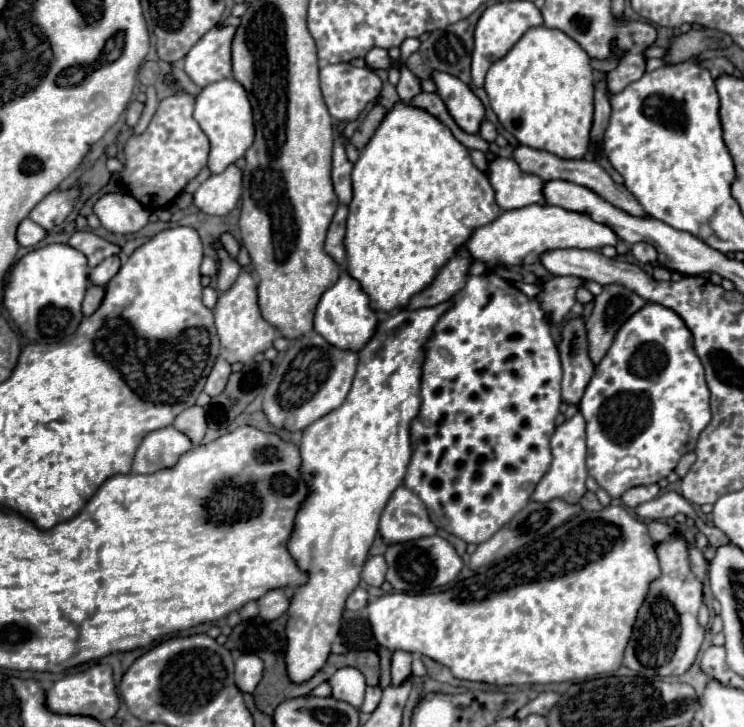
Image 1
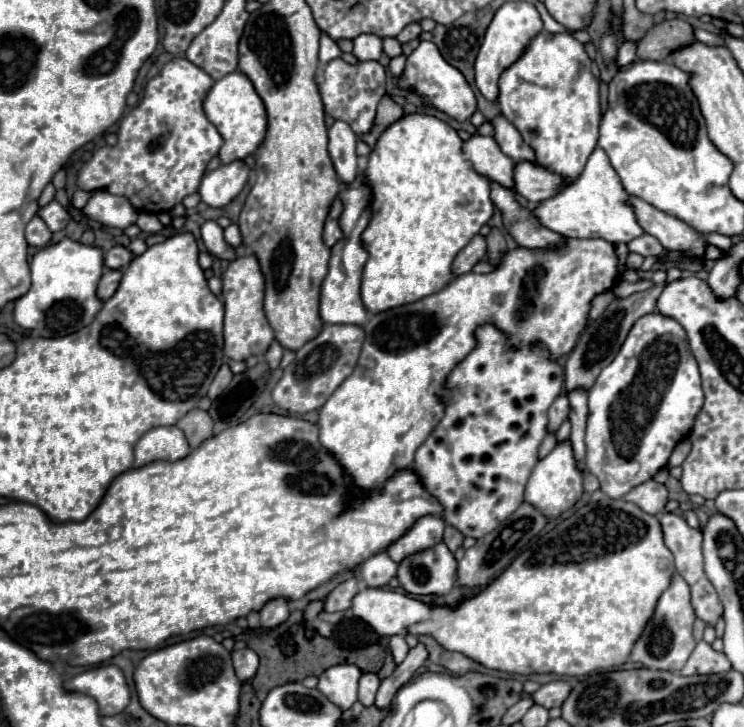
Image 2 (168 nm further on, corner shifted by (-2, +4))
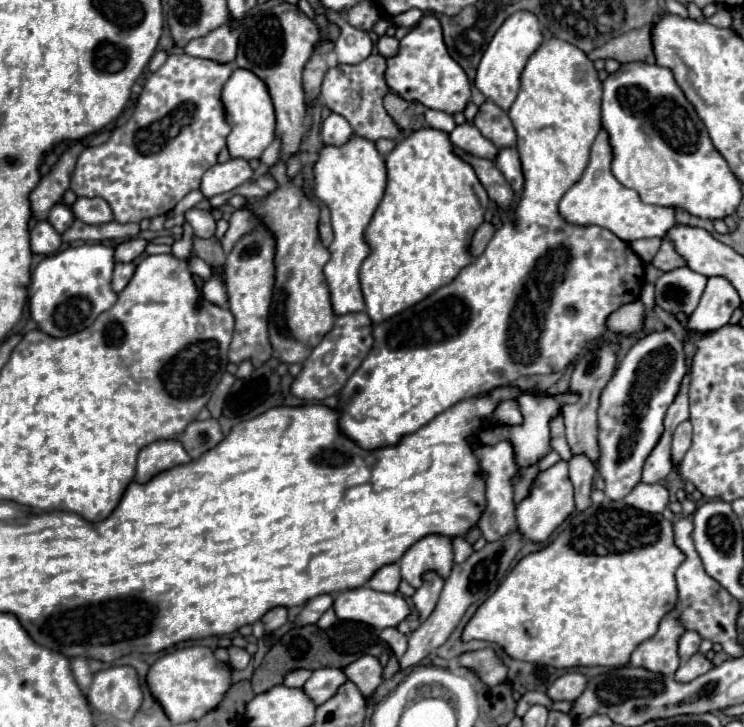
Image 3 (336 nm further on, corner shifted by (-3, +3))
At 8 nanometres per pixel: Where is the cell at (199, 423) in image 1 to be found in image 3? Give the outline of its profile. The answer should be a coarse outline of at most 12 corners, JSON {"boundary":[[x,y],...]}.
{"boundary":[[215,418],[191,422],[179,440],[191,460],[223,440]]}

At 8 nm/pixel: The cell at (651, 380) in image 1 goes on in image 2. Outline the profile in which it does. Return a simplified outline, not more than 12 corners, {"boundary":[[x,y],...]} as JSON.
{"boundary":[[638,319],[588,391],[586,471],[624,497],[704,403],[682,325]]}

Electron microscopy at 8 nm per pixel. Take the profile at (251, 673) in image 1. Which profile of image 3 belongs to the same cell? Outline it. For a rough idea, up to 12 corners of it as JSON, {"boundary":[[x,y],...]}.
{"boundary":[[229,646],[229,666],[235,670],[247,668],[249,652]]}

